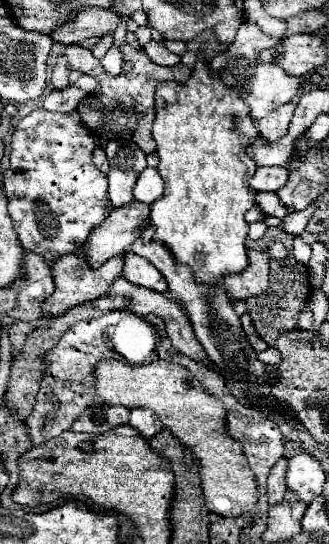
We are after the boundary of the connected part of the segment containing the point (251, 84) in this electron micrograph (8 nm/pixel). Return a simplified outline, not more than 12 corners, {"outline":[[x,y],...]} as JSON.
{"outline":[[243,22],[213,76],[239,90],[253,118],[265,118],[301,88],[303,78],[259,62],[277,46]]}

